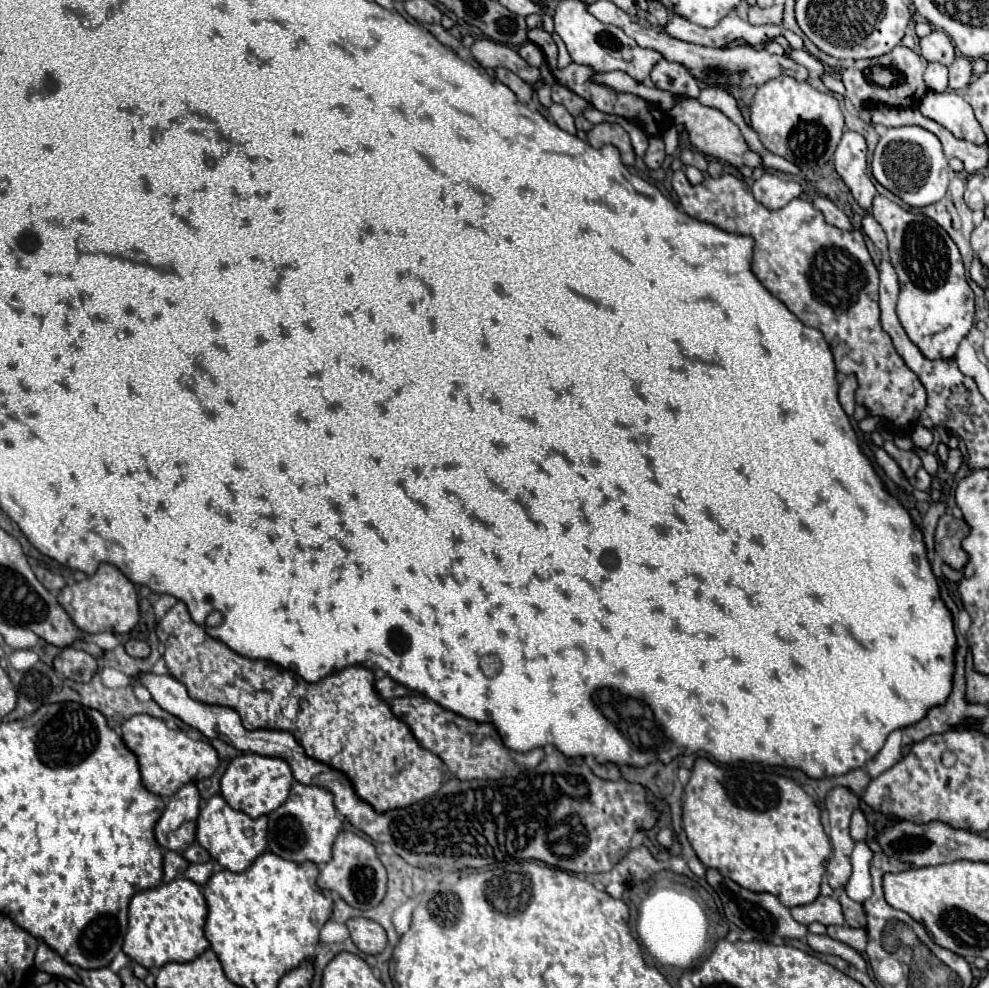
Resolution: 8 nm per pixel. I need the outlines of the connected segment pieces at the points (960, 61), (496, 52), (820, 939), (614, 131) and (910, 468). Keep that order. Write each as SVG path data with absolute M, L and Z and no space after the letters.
M957 56L955 62L949 66L949 88L951 90L965 90L973 78L971 60L965 56Z
M477 40L471 46L471 52L475 56L475 60L479 64L483 64L483 68L507 68L511 72L515 72L521 80L525 80L527 84L537 84L541 80L541 72L539 68L529 66L519 54L517 50L509 48L509 46L501 46L493 40Z
M807 934L807 942L815 952L825 952L825 954L835 954L841 956L843 960L847 960L849 964L853 964L855 968L867 972L867 960L863 962L863 954L859 954L857 950L853 950L851 946L829 938L827 934Z
M601 122L587 136L589 136L589 144L593 148L603 148L605 144L613 144L621 152L621 160L623 160L625 166L635 164L635 152L633 152L629 134L619 124Z
M891 440L885 442L883 448L885 448L885 452L899 464L899 468L903 470L903 474L905 474L907 478L913 478L915 472L917 472L917 468L921 468L921 460L919 460L919 456L915 456L913 452L899 450Z

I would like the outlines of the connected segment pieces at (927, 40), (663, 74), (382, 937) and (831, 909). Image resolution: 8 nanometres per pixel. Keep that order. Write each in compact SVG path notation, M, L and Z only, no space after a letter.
M933 30L931 34L923 36L919 46L921 46L921 54L927 62L941 62L941 64L949 66L955 58L955 48L943 30Z
M659 60L651 70L651 80L659 90L667 90L673 94L685 94L687 98L699 96L699 86L695 78L685 70L683 66L677 66L675 62Z
M351 918L347 920L347 928L355 946L365 954L379 954L387 944L387 934L381 924L369 918Z
M817 896L809 904L795 906L795 908L791 908L791 914L793 914L793 918L797 918L797 922L801 922L805 926L809 926L811 922L821 922L825 926L829 926L829 924L837 924L837 926L845 924L839 902L829 898L829 896Z

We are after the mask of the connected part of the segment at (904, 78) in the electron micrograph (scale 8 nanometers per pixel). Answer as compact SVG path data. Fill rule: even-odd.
M899 44L885 56L855 60L849 68L843 70L841 82L845 84L845 98L855 108L869 108L871 104L917 108L921 98L927 92L923 72L925 72L923 58L919 54L915 54L911 48L905 48Z

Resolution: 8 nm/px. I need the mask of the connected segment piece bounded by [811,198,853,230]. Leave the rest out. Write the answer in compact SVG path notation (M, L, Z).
M813 198L811 204L823 212L825 222L837 226L839 230L853 230L849 218L847 218L847 216L845 216L845 214L843 214L843 212L829 200L829 198Z

